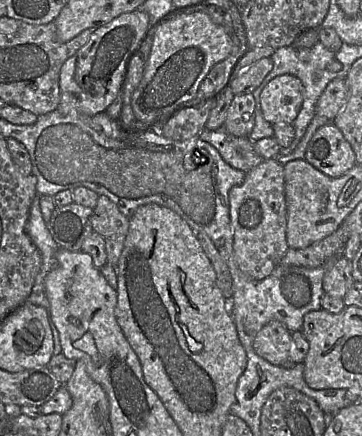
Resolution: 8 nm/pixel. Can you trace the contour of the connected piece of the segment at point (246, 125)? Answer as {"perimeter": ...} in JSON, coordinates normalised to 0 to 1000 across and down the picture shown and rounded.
{"perimeter":[[[699,216],[649,218],[627,255],[619,296],[646,314],[688,314],[704,282]]]}

